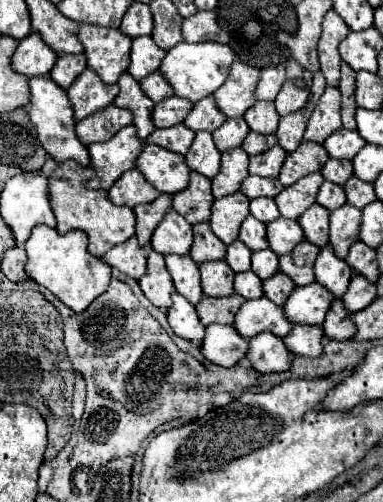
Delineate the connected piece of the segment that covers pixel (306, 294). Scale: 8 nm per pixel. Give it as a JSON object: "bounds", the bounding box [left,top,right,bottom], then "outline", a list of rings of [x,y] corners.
{"bounds":[283,282,335,324],"outline":[[[313,282],[295,288],[283,310],[293,324],[321,324],[333,300],[335,296],[325,286]]]}

